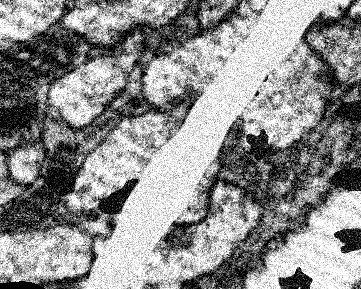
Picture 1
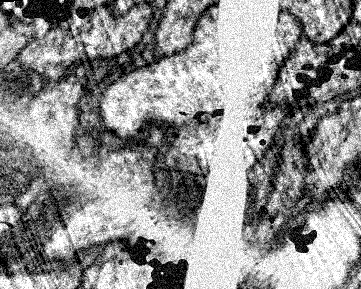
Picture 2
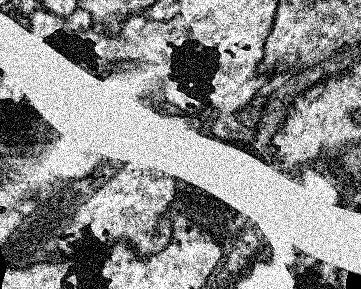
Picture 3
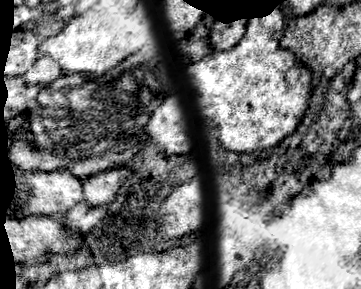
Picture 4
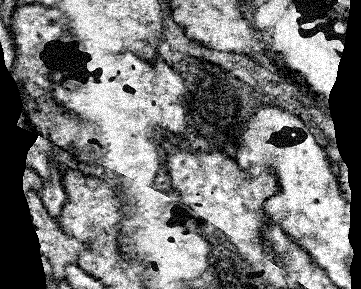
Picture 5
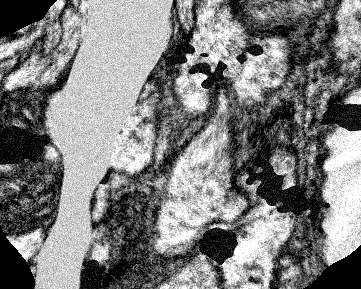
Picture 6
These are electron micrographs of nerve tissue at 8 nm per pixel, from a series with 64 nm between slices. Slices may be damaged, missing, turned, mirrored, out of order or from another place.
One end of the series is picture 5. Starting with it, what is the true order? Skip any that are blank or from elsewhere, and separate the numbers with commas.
5, 3, 2, 6, 1, 4

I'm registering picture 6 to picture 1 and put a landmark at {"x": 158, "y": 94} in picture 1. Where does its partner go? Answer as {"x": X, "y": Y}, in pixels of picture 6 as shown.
{"x": 203, "y": 93}

